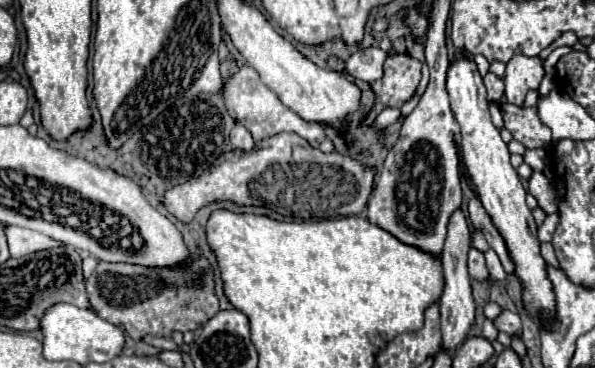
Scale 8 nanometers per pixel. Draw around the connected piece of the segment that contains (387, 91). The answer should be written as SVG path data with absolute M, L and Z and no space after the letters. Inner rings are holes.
M406 53L390 55L386 59L384 77L372 83L372 89L376 93L376 105L368 121L374 121L374 117L386 107L402 107L414 95L420 83L420 67L422 63Z

